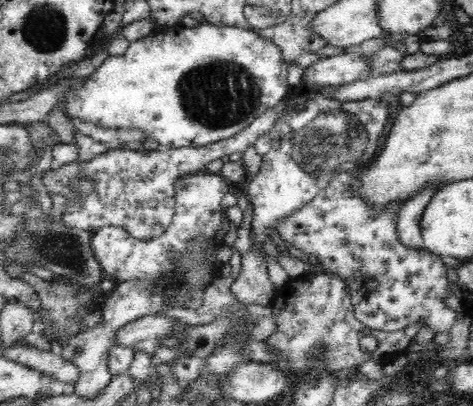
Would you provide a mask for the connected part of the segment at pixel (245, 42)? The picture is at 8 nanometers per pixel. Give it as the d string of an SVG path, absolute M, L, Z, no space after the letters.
M209 22L197 28L171 26L165 32L153 32L133 42L125 56L107 58L95 74L85 78L85 88L69 98L65 114L105 128L139 128L147 140L155 138L159 142L159 152L169 148L201 148L233 138L267 110L281 104L289 90L287 66L289 62L283 58L281 48L253 30L221 28Z

